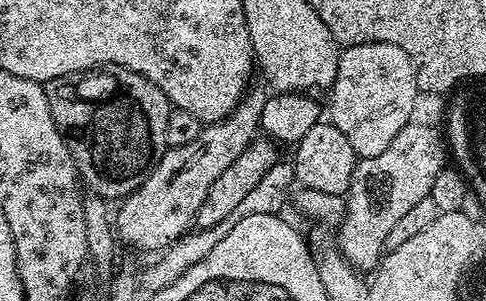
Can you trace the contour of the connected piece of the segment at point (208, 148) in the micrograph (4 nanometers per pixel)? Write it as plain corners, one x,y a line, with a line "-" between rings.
252,86
222,123
208,123
200,130
197,141
164,151
143,184
118,204
117,239
120,244
128,243
131,247
158,253
192,230
197,209
201,209
201,201
205,201
205,193
209,193
213,181
217,181
260,134
261,109
265,109
269,97
264,91

